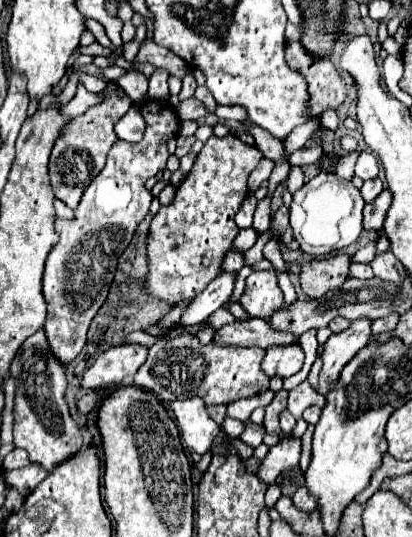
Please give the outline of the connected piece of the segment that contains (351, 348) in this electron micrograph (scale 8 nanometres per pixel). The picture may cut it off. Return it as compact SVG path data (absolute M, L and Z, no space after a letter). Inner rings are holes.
M363 316L359 320L355 320L347 330L339 332L339 334L331 334L331 338L325 342L325 350L323 350L323 370L321 370L321 390L319 394L327 394L329 392L329 384L331 380L337 380L341 370L345 368L345 364L353 358L353 354L357 354L371 336L371 318Z

